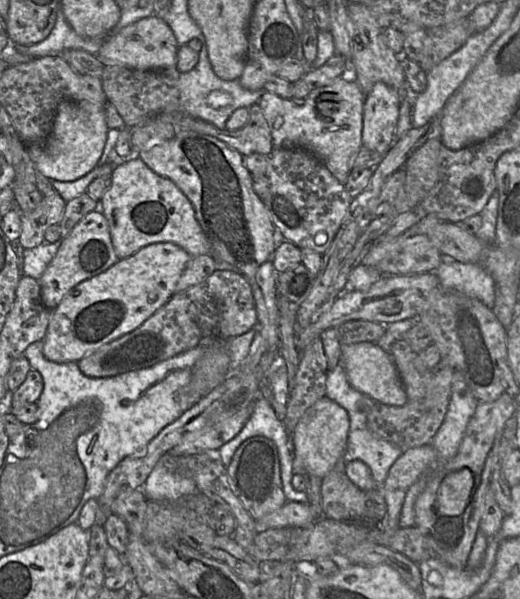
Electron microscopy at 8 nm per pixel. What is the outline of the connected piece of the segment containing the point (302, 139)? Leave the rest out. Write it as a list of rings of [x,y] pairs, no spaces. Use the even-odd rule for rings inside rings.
[[[340,77],[329,85],[313,90],[303,100],[282,98],[265,91],[258,100],[258,104],[269,124],[273,148],[298,146],[308,150],[327,167],[340,183],[344,184],[351,171],[353,159],[362,146],[364,98],[357,81],[346,81]]]

